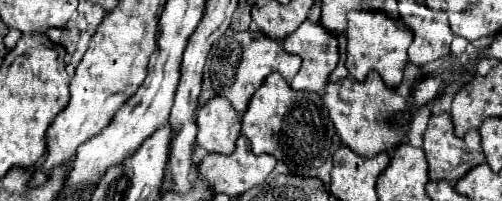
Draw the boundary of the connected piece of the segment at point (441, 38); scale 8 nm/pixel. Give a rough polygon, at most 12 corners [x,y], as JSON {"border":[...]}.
{"border":[[412,18],[408,58],[424,66],[448,56],[448,18]]}

